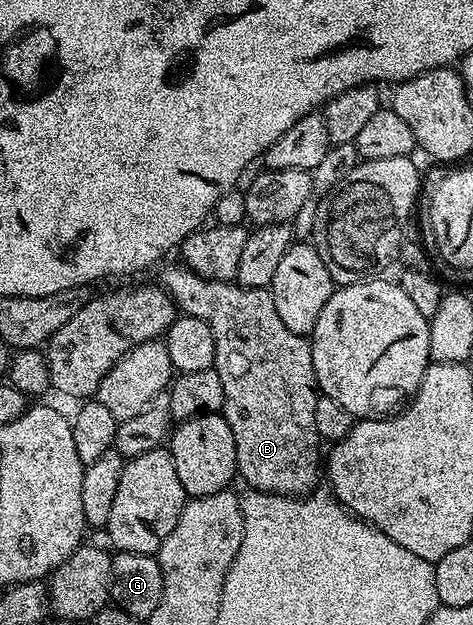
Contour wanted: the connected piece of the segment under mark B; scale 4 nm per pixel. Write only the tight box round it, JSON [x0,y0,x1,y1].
[159,265,322,497]

